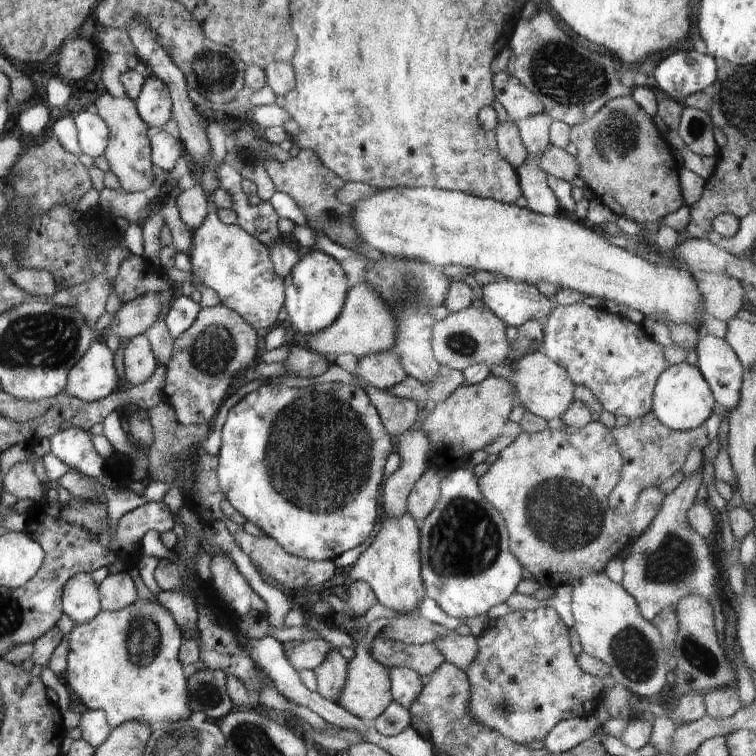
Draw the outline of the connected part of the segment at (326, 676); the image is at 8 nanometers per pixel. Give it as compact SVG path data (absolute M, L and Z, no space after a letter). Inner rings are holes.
M331 648L324 662L313 671L317 678L317 691L322 698L338 703L347 679L347 662L339 648Z

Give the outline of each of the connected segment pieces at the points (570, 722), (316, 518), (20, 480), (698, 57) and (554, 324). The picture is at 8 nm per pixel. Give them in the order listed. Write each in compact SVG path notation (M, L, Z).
M594 715L560 721L543 740L543 748L553 753L566 752L577 744L590 740L599 726L600 724Z
M318 383L309 387L291 388L285 385L264 385L247 394L229 412L222 426L222 443L218 452L217 479L225 498L252 524L272 537L286 552L313 561L338 558L342 552L360 546L374 530L379 517L380 496L384 479L384 464L393 451L395 440L382 424L376 407L370 402L366 391L346 383Z
M33 455L28 460L12 465L9 471L2 475L3 489L19 499L31 498L36 502L43 500L46 490L34 473L34 462L37 457Z
M678 50L656 66L655 90L683 104L687 96L709 87L718 73L715 59L710 55L695 50Z
M585 303L570 306L555 304L543 325L544 342L542 352L556 364L562 365L576 385L587 386L601 404L601 410L608 410L624 420L641 417L653 408L653 392L658 377L669 367L663 346L654 341L643 329L641 323L630 321L625 315L612 314L601 306L589 307Z

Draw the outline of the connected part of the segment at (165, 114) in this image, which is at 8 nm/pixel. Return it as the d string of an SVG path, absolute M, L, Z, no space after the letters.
M152 74L146 78L138 98L135 100L140 118L150 126L166 129L172 118L172 99L162 80Z

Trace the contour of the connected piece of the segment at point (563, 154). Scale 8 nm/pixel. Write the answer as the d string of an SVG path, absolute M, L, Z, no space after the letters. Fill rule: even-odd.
M548 145L539 158L539 167L547 174L571 183L579 176L579 160L566 149Z

